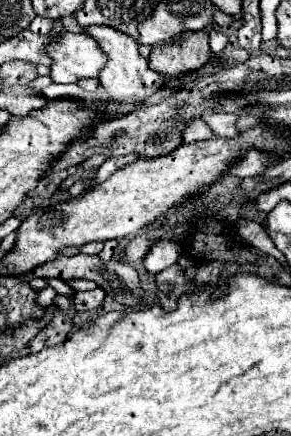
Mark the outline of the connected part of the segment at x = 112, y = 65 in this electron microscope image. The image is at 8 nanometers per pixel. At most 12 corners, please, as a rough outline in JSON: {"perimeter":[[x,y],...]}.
{"perimeter":[[87,27],[109,55],[99,81],[111,101],[145,103],[163,77],[139,43],[117,29]]}

